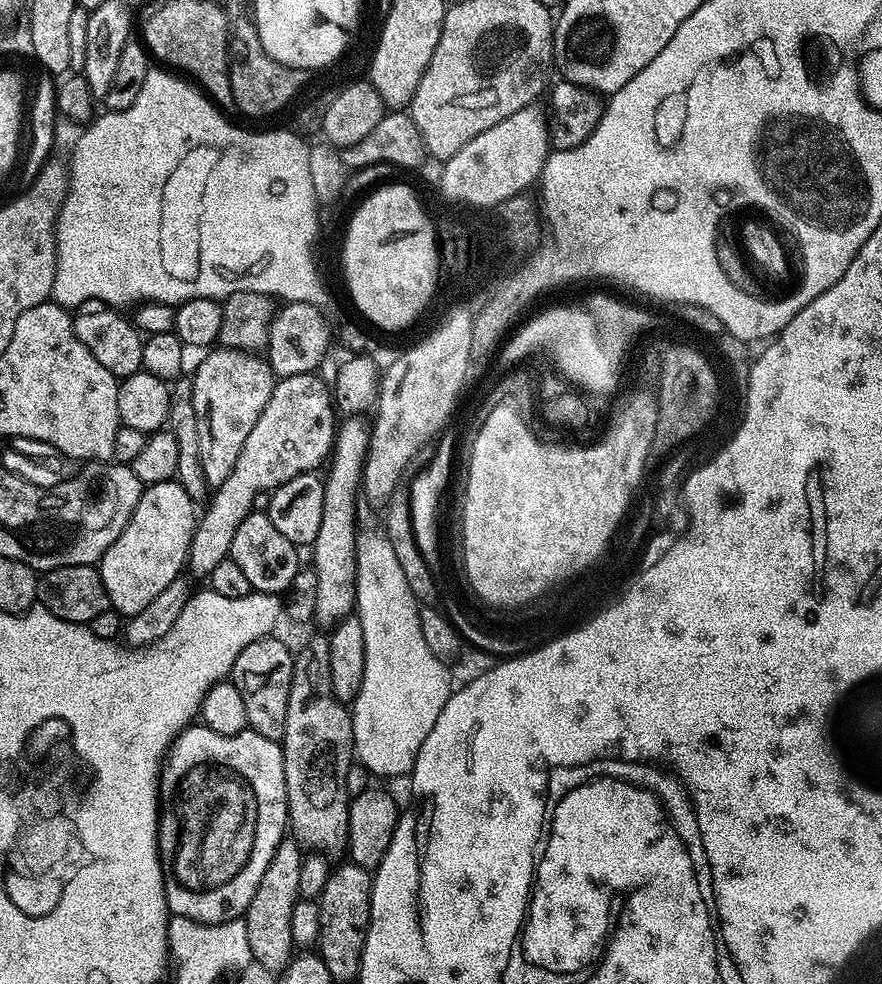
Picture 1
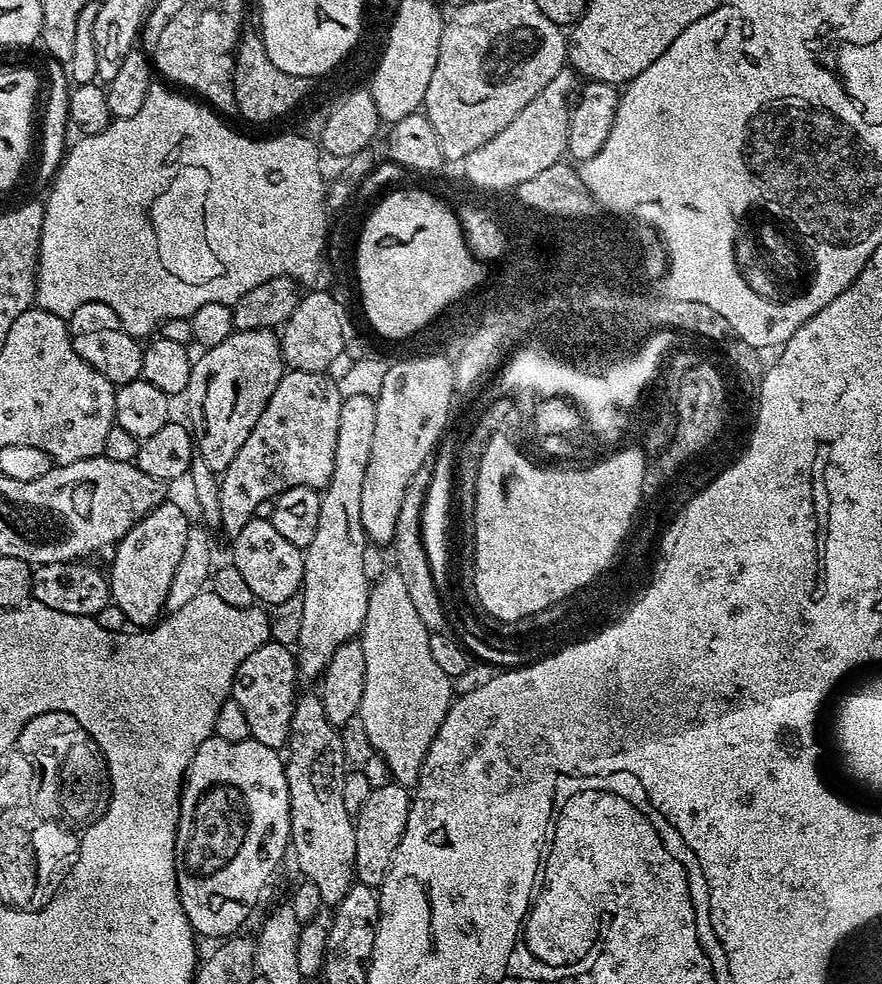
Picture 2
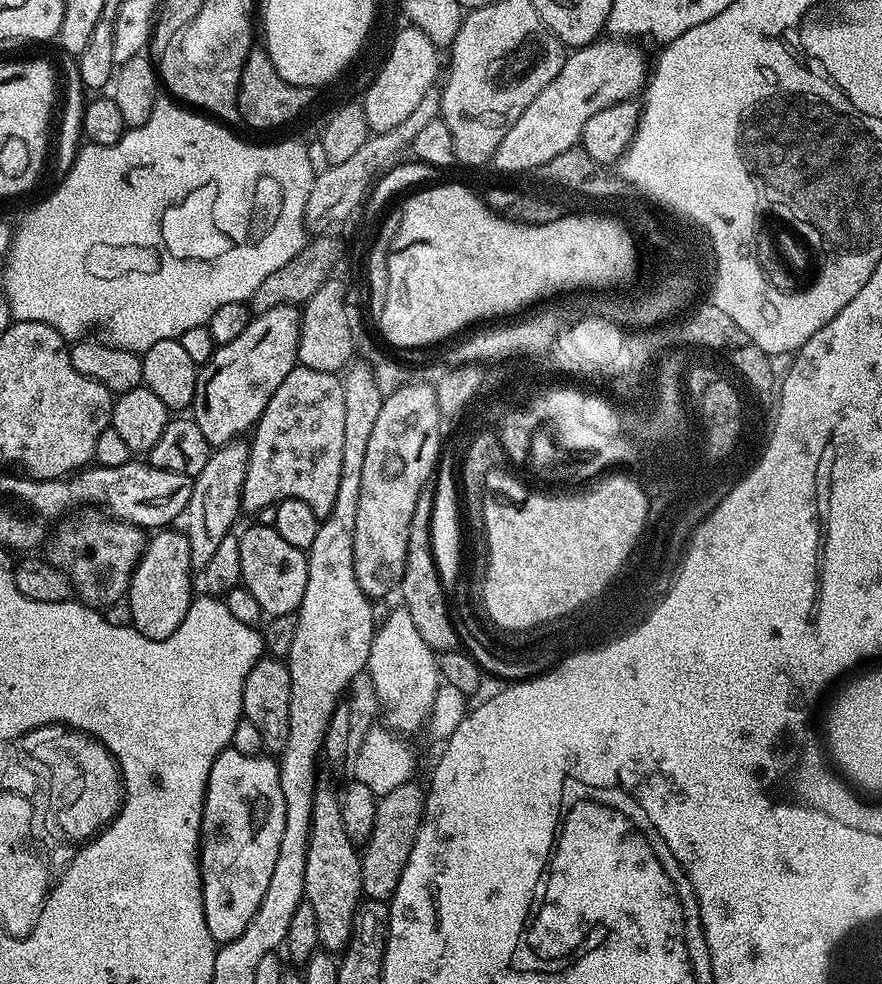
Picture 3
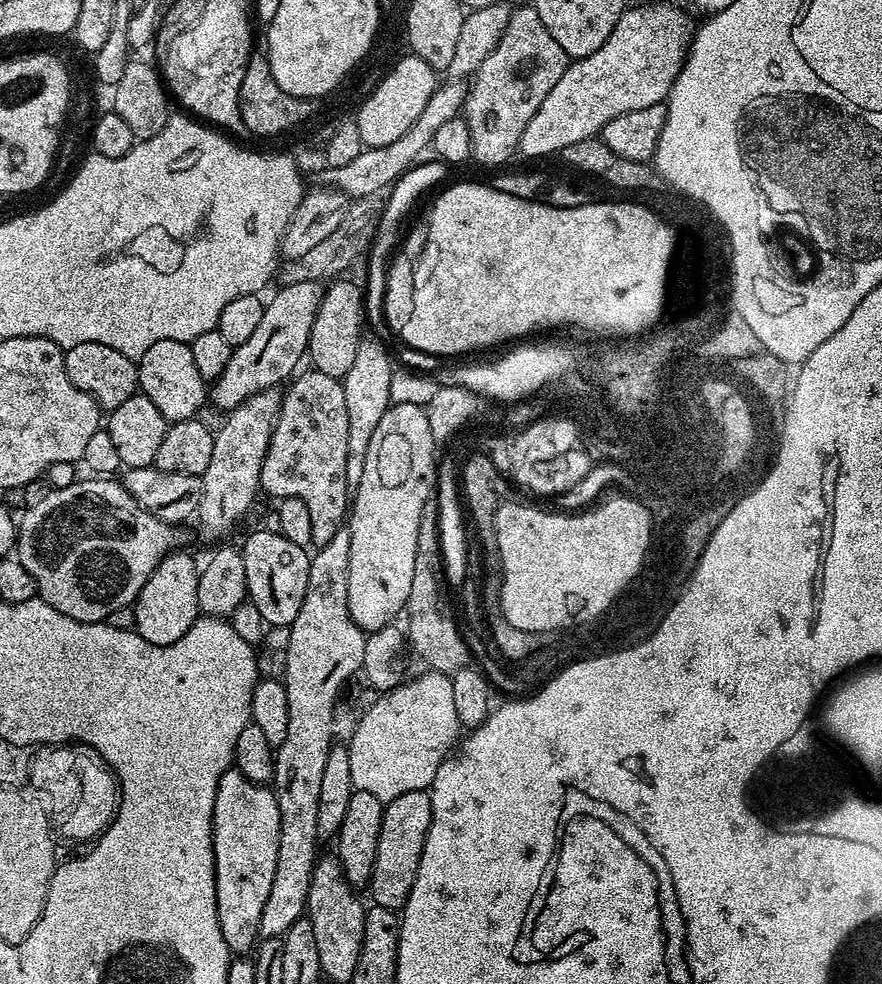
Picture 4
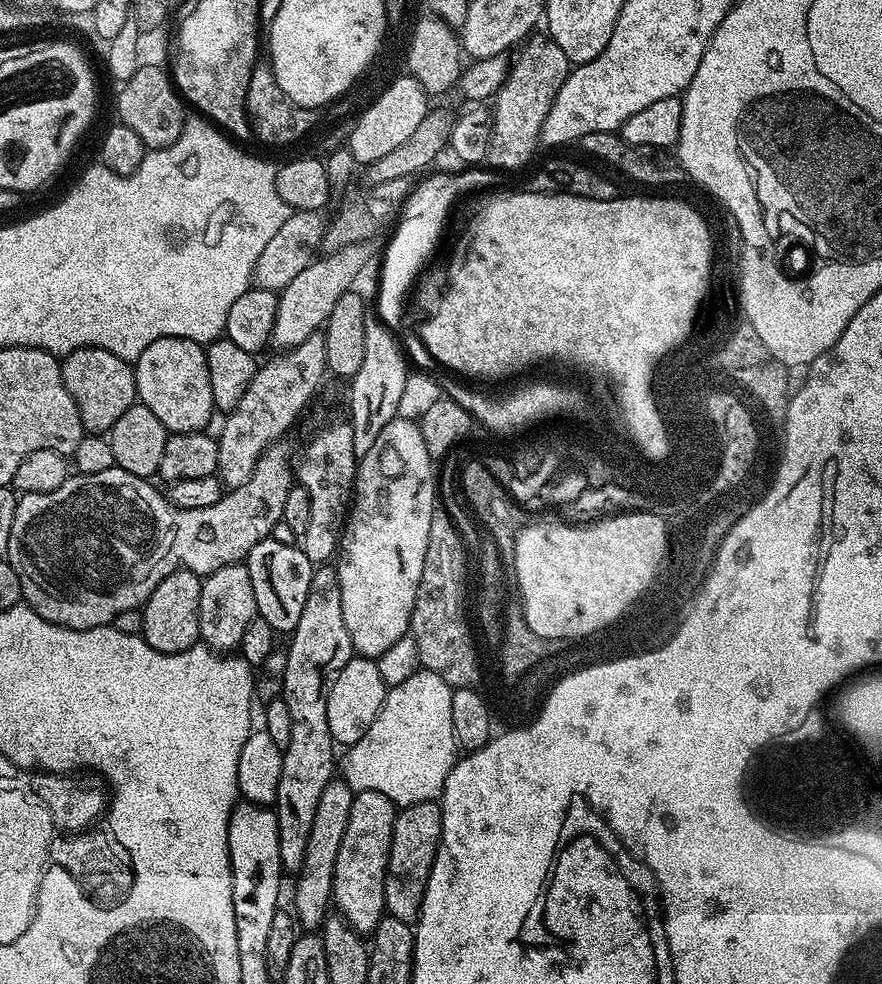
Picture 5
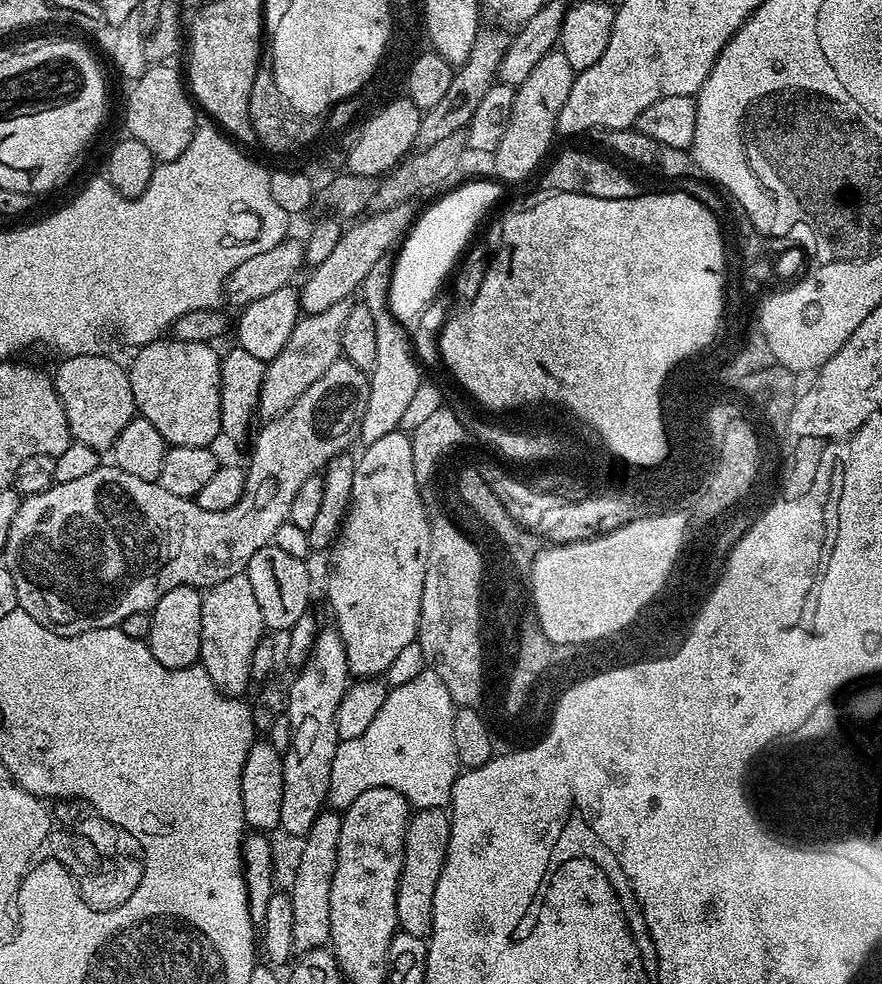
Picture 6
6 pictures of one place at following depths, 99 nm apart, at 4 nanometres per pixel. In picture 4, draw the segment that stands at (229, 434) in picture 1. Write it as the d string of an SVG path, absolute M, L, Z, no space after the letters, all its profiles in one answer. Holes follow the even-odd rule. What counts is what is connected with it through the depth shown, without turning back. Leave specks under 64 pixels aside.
M308 281L283 285L277 289L272 301L269 299L265 303L262 322L258 322L254 334L250 334L246 342L233 347L230 362L226 362L226 370L222 370L217 380L211 381L210 404L221 408L221 413L231 412L254 394L276 388L280 383L283 385L301 367L300 359L305 359L310 326L314 326L324 288L319 283Z

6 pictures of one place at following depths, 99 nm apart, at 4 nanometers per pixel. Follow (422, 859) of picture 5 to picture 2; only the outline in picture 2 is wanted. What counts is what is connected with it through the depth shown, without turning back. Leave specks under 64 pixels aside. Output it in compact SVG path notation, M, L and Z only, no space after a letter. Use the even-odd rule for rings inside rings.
M389 782L381 788L374 788L370 798L360 812L355 813L356 826L356 880L361 884L379 889L380 883L392 865L394 854L402 842L402 834L406 830L408 815L412 809L412 796L409 789L400 784Z

